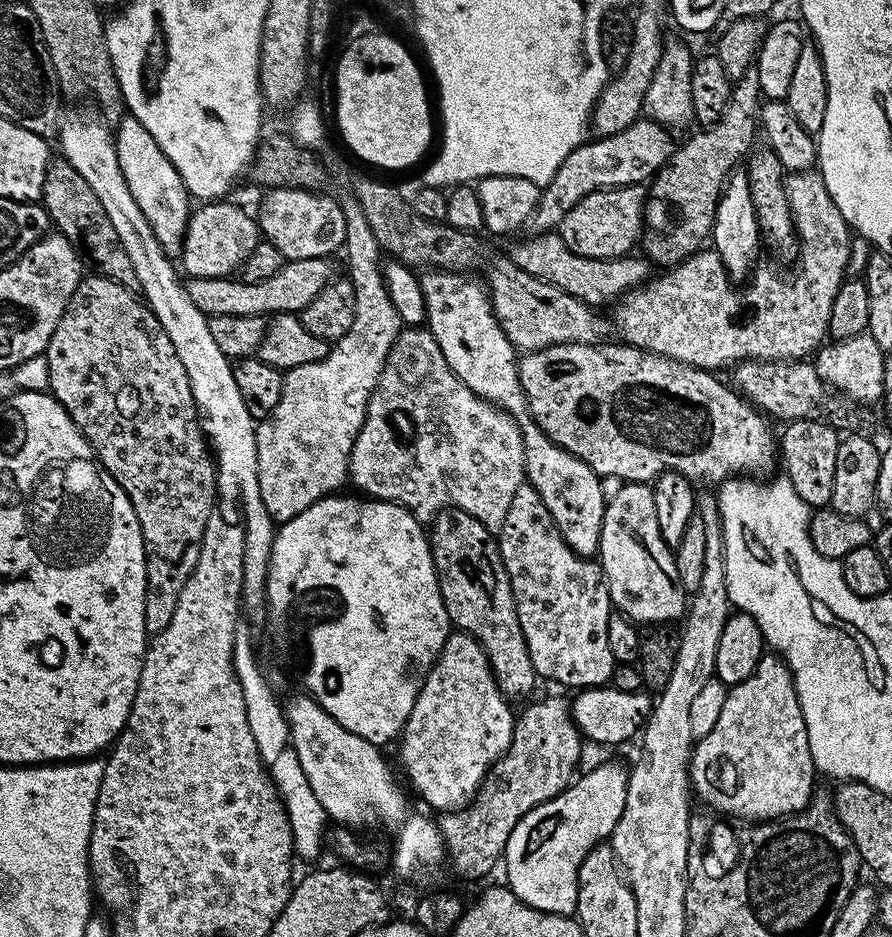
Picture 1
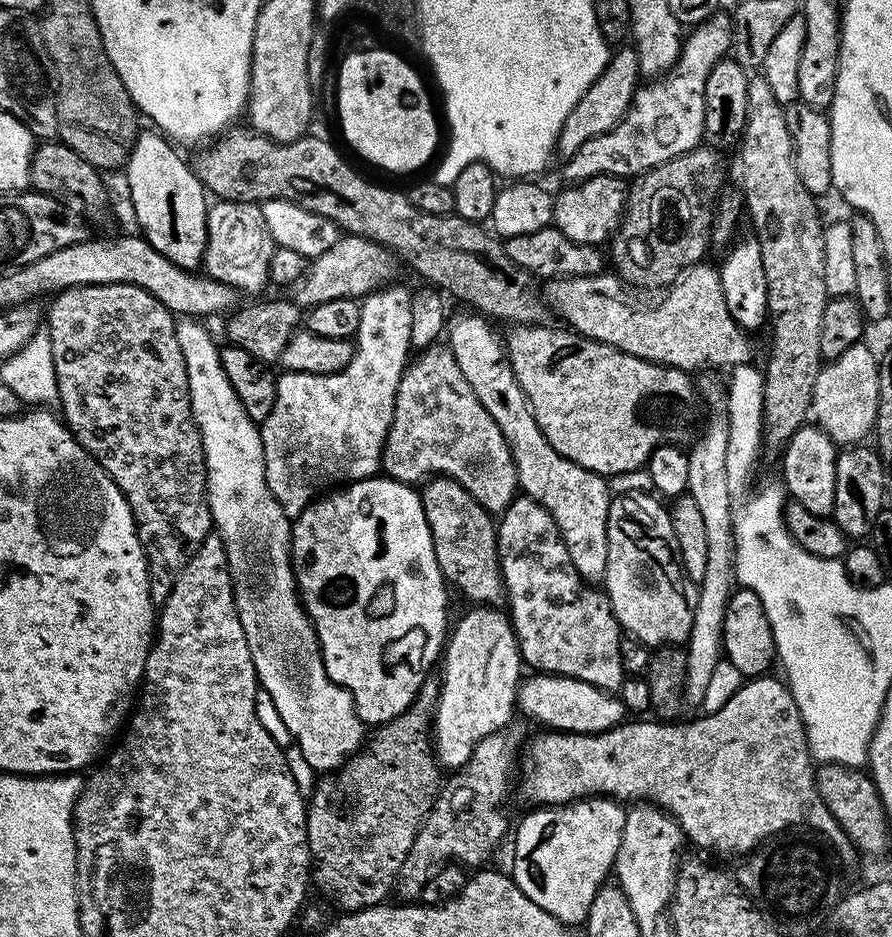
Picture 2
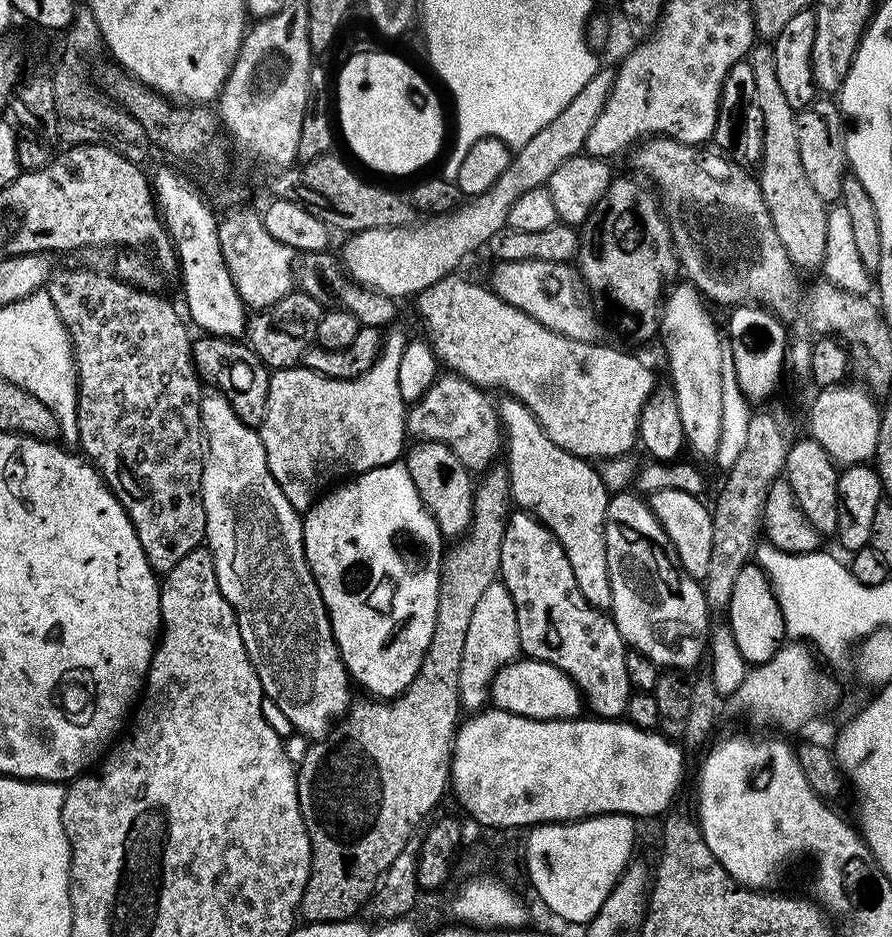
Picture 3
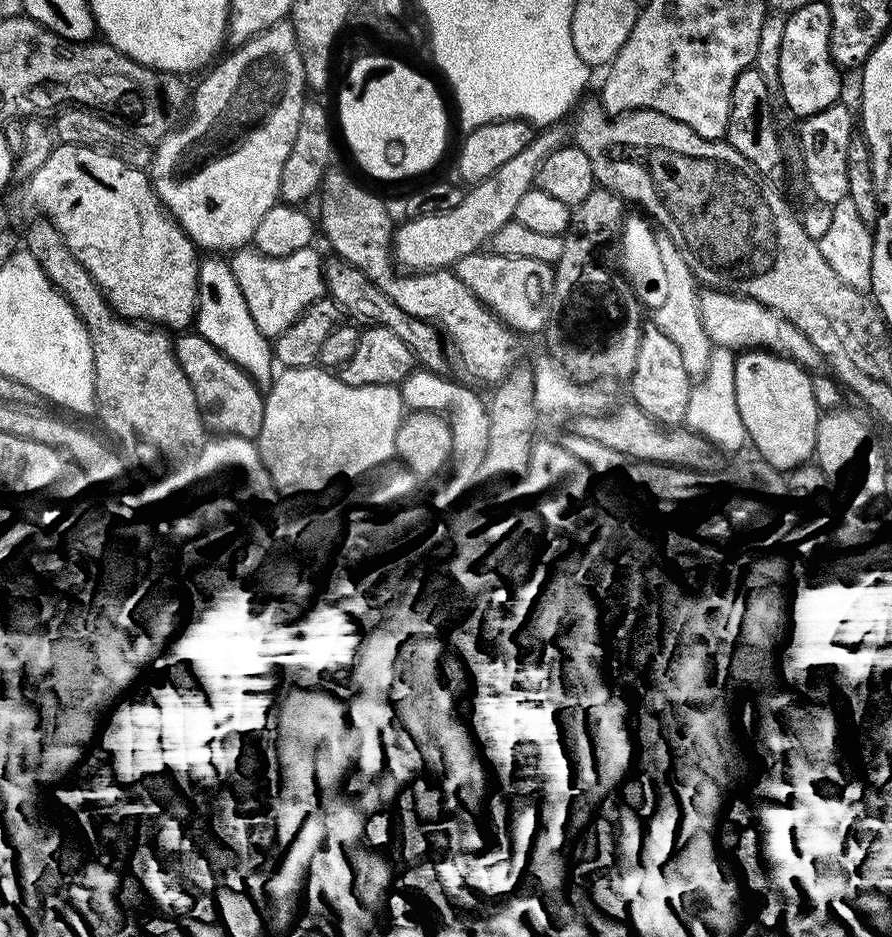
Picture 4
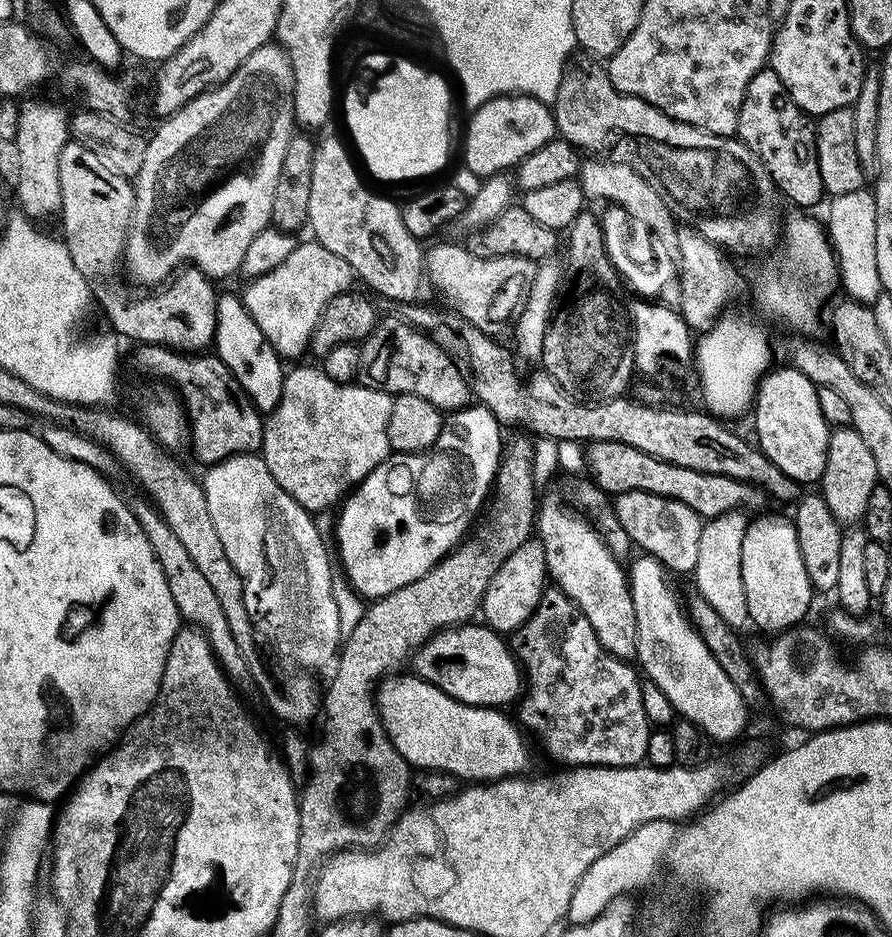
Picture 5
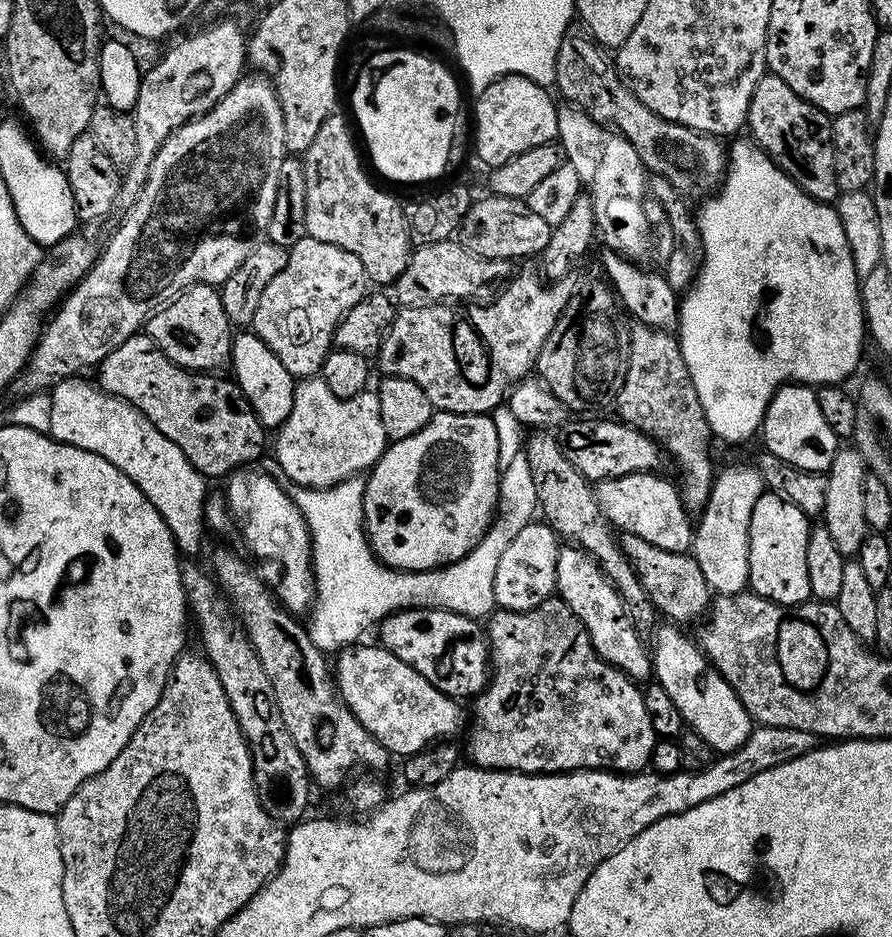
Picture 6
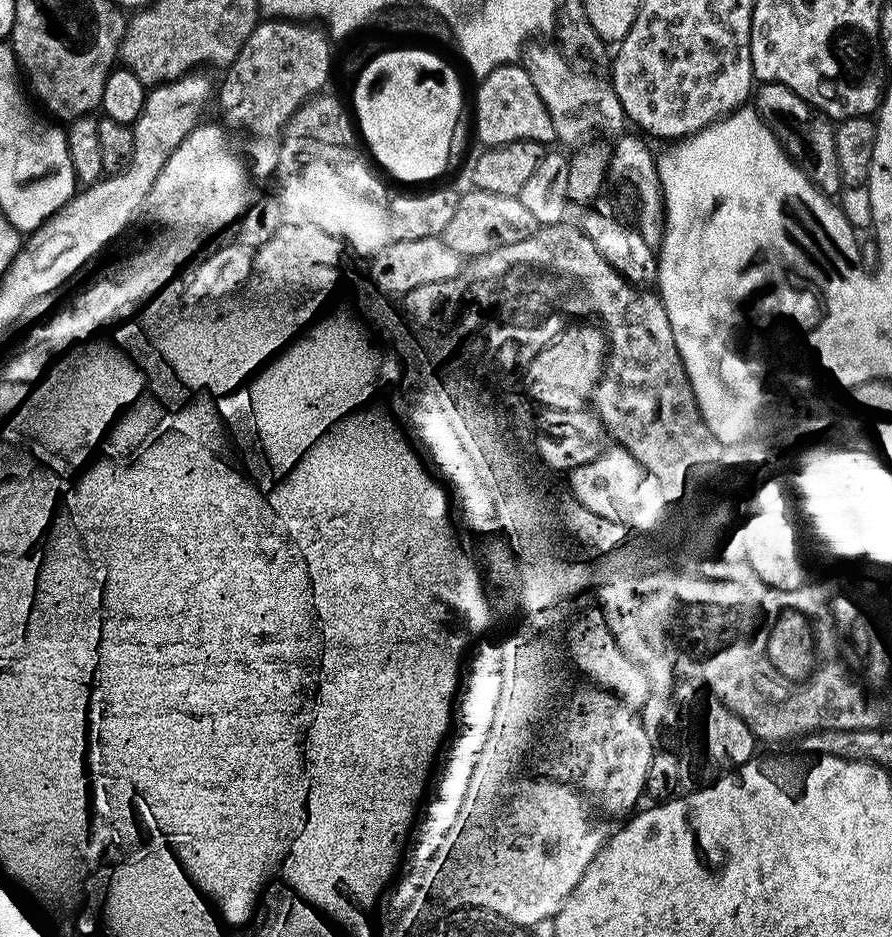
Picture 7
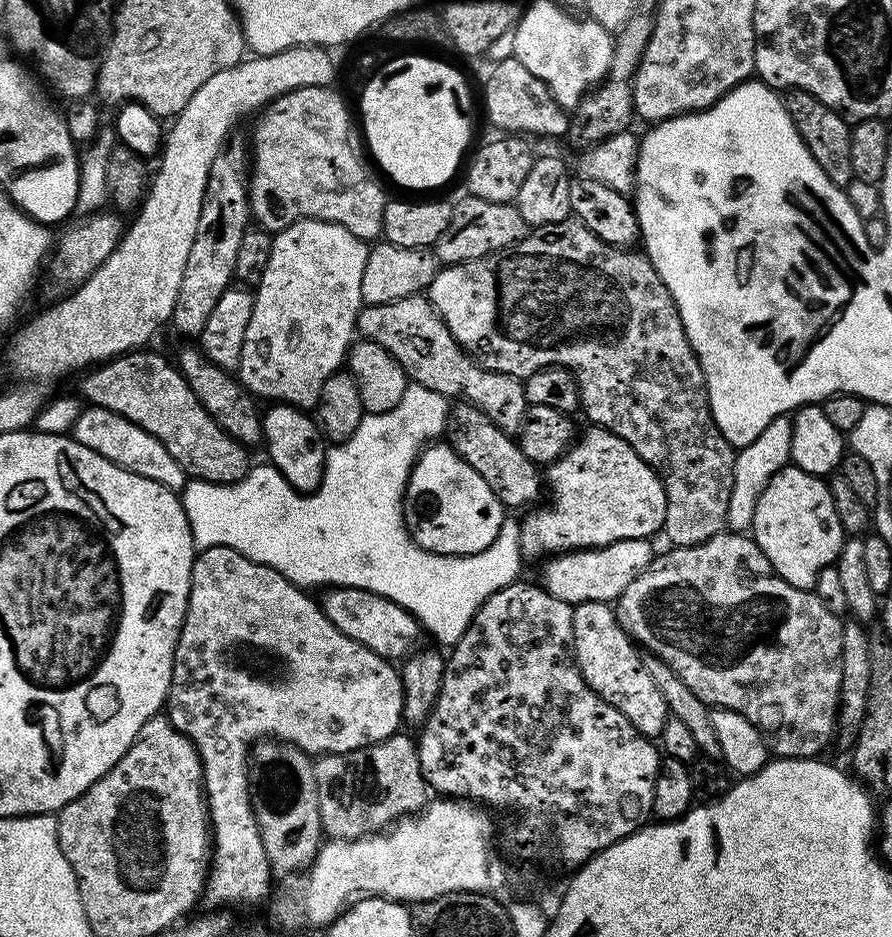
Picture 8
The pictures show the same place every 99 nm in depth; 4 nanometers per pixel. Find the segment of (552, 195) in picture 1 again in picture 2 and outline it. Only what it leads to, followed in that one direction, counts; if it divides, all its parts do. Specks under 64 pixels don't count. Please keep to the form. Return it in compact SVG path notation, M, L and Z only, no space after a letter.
M720 15L709 16L703 24L695 25L685 35L678 62L665 76L649 79L637 87L634 98L618 126L614 126L598 138L590 138L590 142L586 142L582 150L567 157L565 164L568 165L564 168L565 181L579 182L595 176L635 178L643 172L649 172L654 166L673 160L675 156L686 154L692 148L701 147L706 122L706 78L710 78L710 70L714 70L716 63L729 55L732 47L731 19L727 15Z

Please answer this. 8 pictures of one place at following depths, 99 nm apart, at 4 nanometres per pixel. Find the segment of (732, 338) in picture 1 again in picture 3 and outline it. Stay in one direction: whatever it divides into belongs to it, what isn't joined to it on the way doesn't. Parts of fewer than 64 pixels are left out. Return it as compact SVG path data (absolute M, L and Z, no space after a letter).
M501 260L495 267L490 287L498 294L498 298L510 302L510 306L522 310L522 314L530 314L530 318L542 322L542 326L566 338L574 338L587 344L595 344L601 339L600 320L592 309L593 297L579 271L571 263Z

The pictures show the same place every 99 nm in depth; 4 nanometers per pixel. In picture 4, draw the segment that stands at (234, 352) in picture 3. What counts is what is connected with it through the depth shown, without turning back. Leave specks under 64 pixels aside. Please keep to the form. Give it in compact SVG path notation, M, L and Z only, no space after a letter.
M195 330L181 331L175 337L174 347L178 366L182 366L190 378L190 386L194 386L194 398L198 398L198 410L205 425L216 434L241 436L247 440L258 437L262 430L265 397L261 385Z

